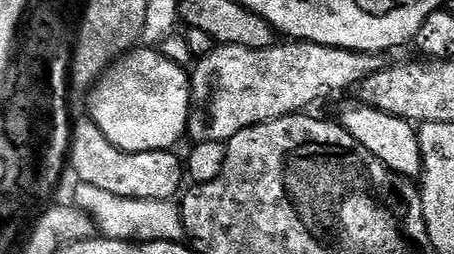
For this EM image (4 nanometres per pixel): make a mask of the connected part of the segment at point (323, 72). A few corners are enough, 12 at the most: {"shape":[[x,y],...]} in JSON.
{"shape":[[287,40],[190,71],[192,143],[306,111],[384,69]]}

